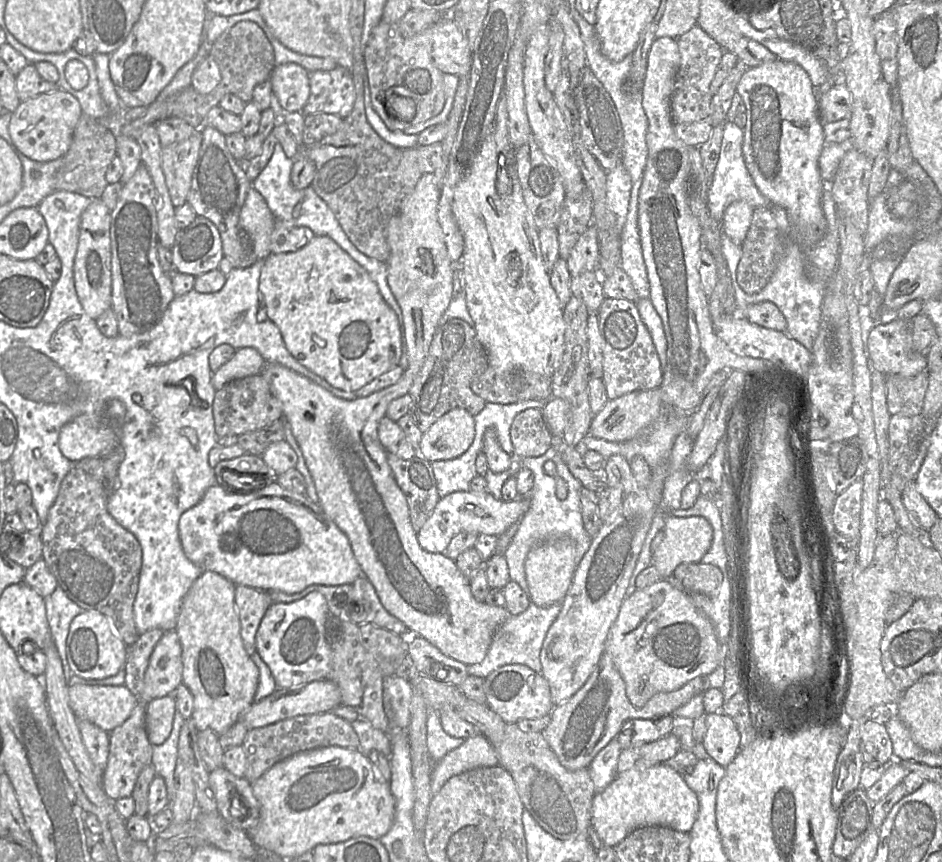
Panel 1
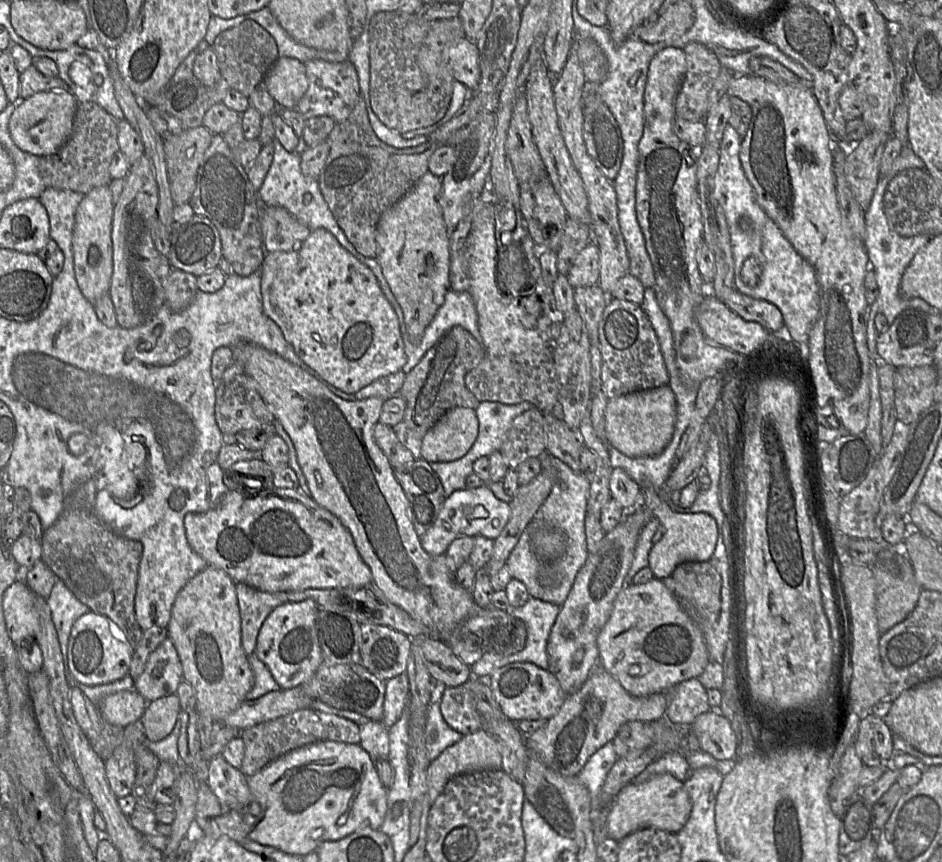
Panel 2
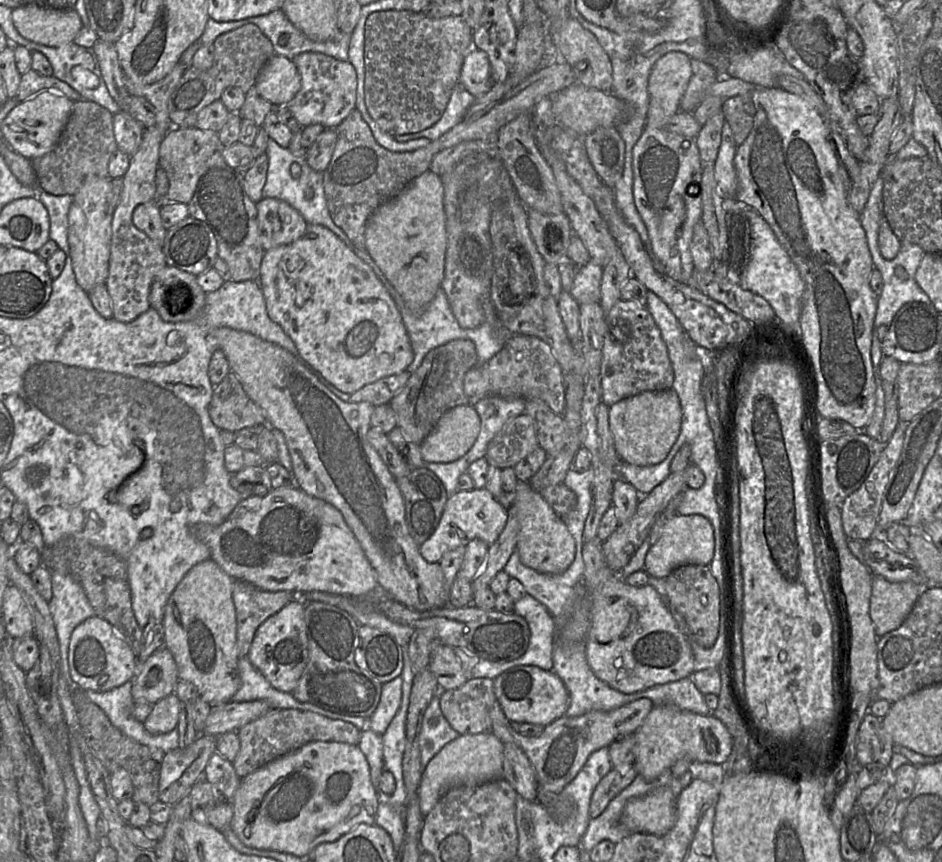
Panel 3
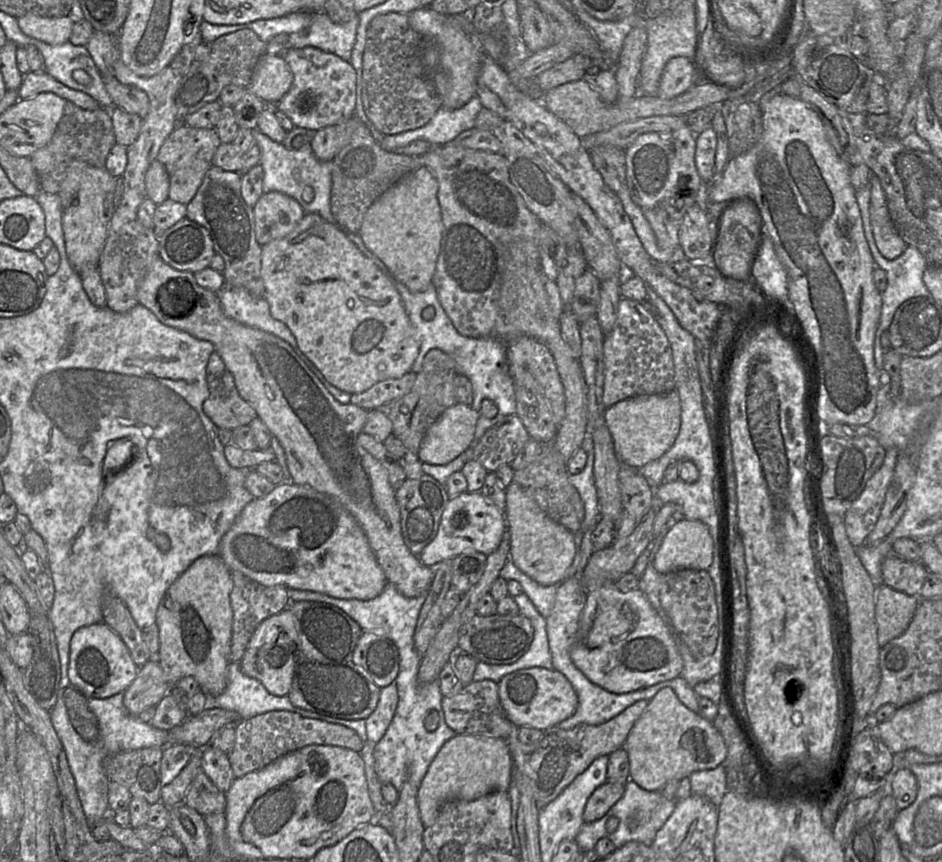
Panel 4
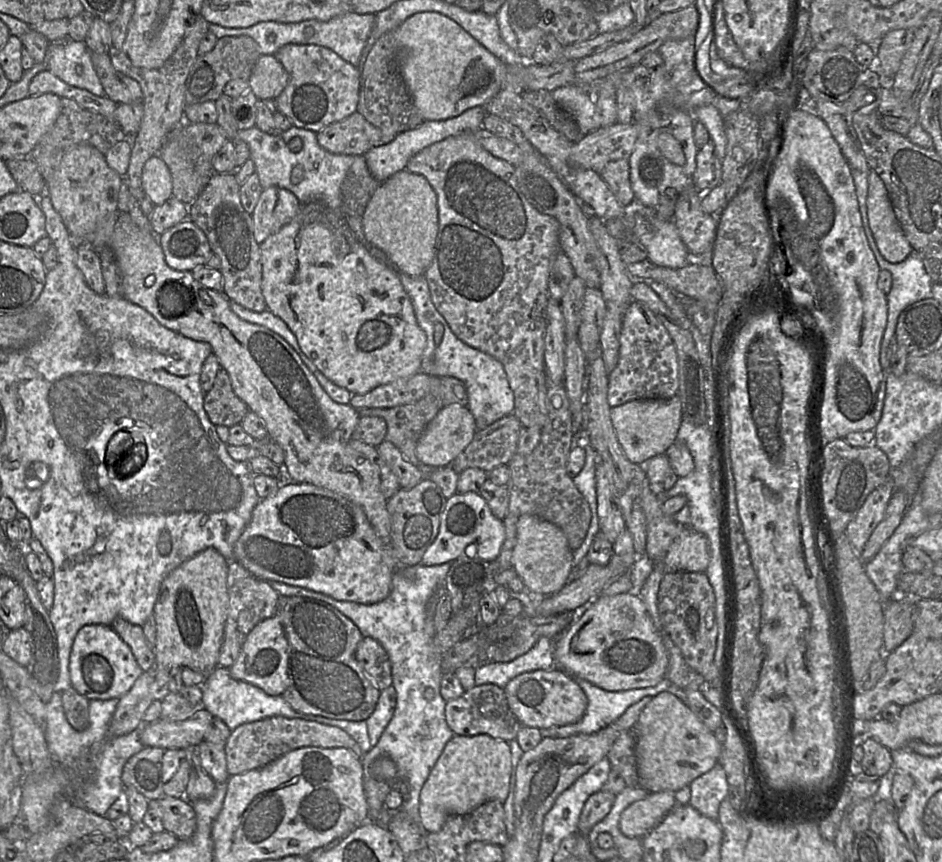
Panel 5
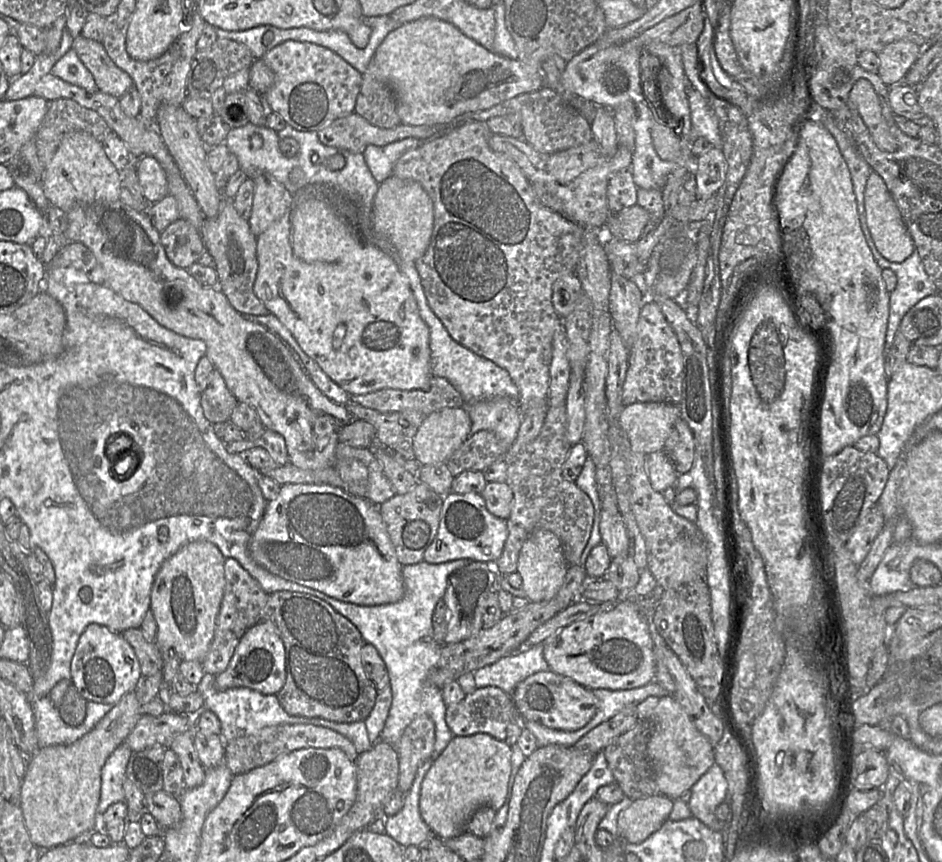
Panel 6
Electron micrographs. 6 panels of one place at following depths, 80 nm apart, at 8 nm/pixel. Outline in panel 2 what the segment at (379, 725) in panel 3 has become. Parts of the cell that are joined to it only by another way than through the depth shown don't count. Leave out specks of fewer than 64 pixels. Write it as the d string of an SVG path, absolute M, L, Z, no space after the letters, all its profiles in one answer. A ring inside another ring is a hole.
M403 673L386 681L382 723L387 729L399 720L406 705L409 705L409 681Z

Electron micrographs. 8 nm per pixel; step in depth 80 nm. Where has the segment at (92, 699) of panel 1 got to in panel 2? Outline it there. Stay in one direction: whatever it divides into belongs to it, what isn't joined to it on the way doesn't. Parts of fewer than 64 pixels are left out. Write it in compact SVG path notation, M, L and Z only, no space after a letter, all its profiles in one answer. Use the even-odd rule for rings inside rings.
M133 688L107 695L97 704L97 708L103 721L126 727L141 720L147 703Z

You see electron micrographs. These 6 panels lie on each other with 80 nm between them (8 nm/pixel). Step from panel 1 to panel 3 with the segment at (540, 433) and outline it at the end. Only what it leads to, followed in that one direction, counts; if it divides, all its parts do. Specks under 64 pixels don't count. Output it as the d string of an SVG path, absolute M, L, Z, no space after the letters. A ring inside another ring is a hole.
M526 413L511 419L488 443L485 458L500 469L514 467L539 446L535 424Z

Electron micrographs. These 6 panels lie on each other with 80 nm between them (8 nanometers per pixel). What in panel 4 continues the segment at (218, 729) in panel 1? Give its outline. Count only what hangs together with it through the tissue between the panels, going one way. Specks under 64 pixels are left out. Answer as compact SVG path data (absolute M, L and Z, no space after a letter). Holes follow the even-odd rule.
M217 554L204 555L197 558L167 589L163 599L161 600L157 612L156 612L156 624L159 631L159 651L156 655L159 661L166 681L170 685L176 684L181 678L185 676L192 676L199 684L200 689L203 690L210 698L221 694L228 683L228 665L230 645L232 638L232 622L233 622L233 611L230 603L230 592L232 589L232 576L231 570L227 567L221 557Z

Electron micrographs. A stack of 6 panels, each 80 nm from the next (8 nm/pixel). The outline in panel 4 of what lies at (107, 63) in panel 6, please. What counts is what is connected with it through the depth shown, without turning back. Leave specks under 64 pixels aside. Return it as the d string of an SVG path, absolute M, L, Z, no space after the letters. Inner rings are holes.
M115 76L104 77L103 82L115 107L128 113L137 114L141 118L147 116L150 108L147 94L134 85L125 85Z

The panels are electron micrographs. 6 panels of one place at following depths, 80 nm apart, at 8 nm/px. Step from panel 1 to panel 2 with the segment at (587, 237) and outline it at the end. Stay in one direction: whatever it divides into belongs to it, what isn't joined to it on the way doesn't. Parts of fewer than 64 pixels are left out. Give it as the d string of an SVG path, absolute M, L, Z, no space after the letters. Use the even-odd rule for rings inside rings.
M591 240L574 259L567 278L575 289L598 284L599 277L599 249L596 243Z

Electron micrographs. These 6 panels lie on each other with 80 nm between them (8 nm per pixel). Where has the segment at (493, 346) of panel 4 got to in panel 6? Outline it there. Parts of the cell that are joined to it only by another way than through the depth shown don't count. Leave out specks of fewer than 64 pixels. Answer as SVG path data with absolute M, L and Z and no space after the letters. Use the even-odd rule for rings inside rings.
M401 261L400 268L409 281L410 288L418 304L420 316L430 331L430 364L432 375L447 379L460 392L465 405L496 398L507 398L518 405L519 391L509 373L494 362L462 346L450 336L441 320L428 304L415 263Z

